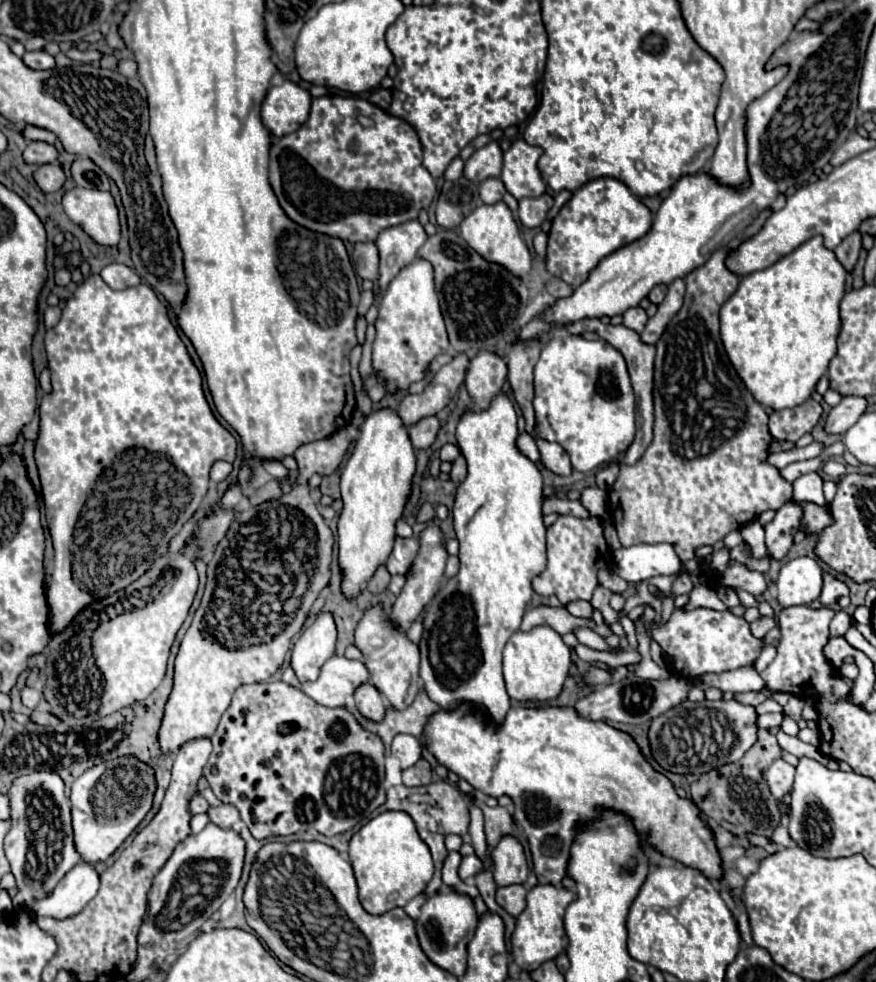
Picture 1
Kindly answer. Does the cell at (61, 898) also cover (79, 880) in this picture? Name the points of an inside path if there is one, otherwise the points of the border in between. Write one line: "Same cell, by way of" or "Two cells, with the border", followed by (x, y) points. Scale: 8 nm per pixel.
Same cell, by way of (70, 889)

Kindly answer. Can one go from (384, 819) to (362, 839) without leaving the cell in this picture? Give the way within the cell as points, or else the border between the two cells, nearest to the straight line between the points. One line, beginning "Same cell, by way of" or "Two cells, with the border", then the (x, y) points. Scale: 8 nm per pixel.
Same cell, by way of (372, 844)

